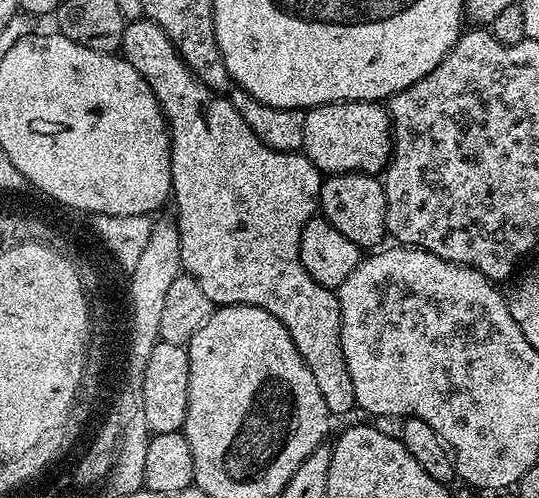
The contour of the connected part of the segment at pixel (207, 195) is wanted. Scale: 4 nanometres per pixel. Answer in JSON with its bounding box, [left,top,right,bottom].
[119,19,357,415]

